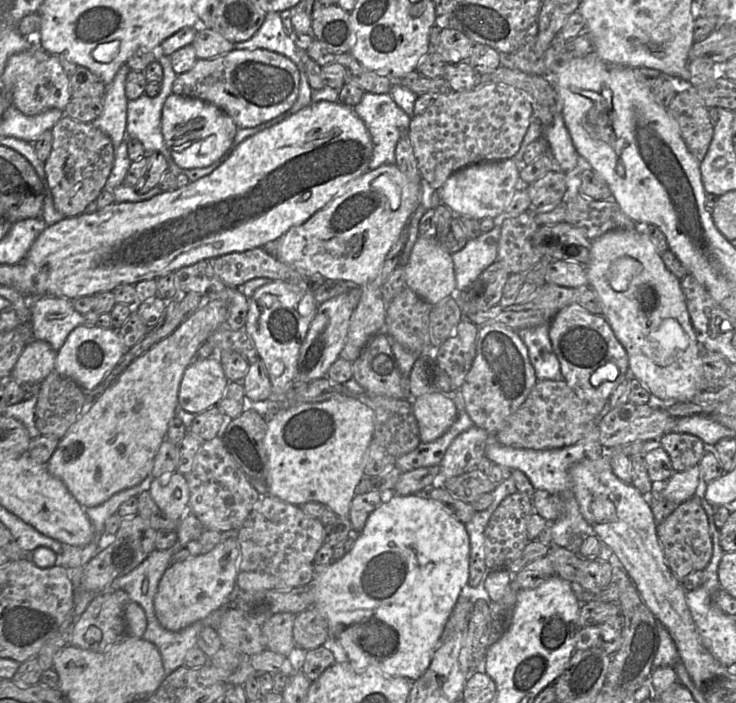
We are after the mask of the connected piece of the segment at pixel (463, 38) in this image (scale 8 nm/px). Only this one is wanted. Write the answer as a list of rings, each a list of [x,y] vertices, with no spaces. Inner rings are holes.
[[[444,28],[440,31],[438,44],[431,46],[429,52],[436,52],[446,63],[467,61],[475,43],[462,32]]]

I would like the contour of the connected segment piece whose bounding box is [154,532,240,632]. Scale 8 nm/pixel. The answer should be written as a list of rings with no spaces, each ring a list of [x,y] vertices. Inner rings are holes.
[[[235,532],[208,553],[170,564],[154,597],[154,610],[159,623],[165,629],[176,632],[226,605],[236,586],[239,557],[239,542]]]

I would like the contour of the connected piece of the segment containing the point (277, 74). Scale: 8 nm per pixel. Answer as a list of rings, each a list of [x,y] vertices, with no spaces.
[[[267,49],[237,50],[210,59],[197,59],[187,72],[178,74],[172,93],[198,98],[226,112],[238,128],[253,128],[288,111],[296,102],[300,75],[283,54]]]

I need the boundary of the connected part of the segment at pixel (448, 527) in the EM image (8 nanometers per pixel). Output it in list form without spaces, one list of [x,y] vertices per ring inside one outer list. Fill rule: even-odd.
[[[422,491],[420,493],[410,494],[410,495],[399,495],[399,494],[394,493],[394,495],[387,502],[383,502],[380,506],[378,506],[374,511],[370,513],[365,523],[365,526],[360,532],[359,537],[355,540],[352,549],[348,553],[346,553],[341,559],[332,561],[332,563],[326,568],[324,572],[315,574],[314,579],[311,582],[311,585],[313,585],[313,588],[314,588],[314,607],[320,612],[320,614],[325,618],[325,620],[328,623],[329,639],[335,640],[342,646],[342,648],[347,654],[350,664],[355,669],[365,670],[368,666],[375,665],[379,667],[385,674],[388,674],[393,677],[408,678],[415,682],[420,677],[422,677],[424,672],[428,669],[432,661],[433,655],[436,649],[438,648],[438,645],[440,644],[440,638],[443,633],[444,627],[447,623],[447,620],[460,596],[462,588],[468,583],[469,565],[470,565],[470,541],[469,541],[469,535],[466,530],[465,524],[463,524],[456,517],[454,517],[442,503],[430,498],[426,494],[426,491]]]

